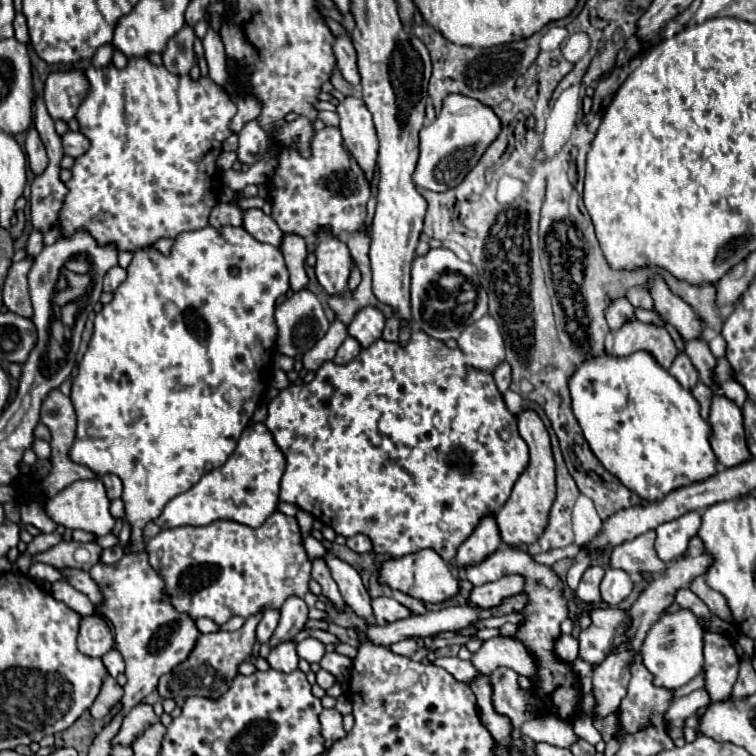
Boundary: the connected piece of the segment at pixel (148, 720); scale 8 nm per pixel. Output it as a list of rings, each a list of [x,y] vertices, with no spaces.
[[[141,703],[137,707],[133,707],[131,713],[125,715],[125,719],[123,719],[121,729],[117,731],[117,735],[111,739],[111,745],[129,747],[153,723],[157,723],[157,717],[155,717],[151,705]]]

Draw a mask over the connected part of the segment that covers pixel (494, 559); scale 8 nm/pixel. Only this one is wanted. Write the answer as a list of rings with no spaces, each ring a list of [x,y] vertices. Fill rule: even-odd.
[[[501,545],[493,555],[489,555],[477,567],[467,567],[467,579],[473,585],[491,583],[491,581],[497,581],[497,579],[501,579],[505,575],[521,575],[525,579],[523,593],[527,597],[527,603],[521,609],[525,619],[517,627],[515,639],[525,645],[525,649],[529,651],[529,655],[535,659],[535,665],[537,665],[535,679],[519,675],[519,687],[529,691],[537,701],[541,701],[543,713],[557,715],[563,721],[573,723],[577,719],[577,715],[579,715],[581,683],[579,683],[579,677],[573,671],[573,667],[567,661],[563,661],[563,659],[559,659],[555,655],[555,641],[561,637],[561,623],[569,615],[567,599],[563,597],[563,587],[559,585],[559,577],[549,565],[535,563],[529,553],[525,553],[521,549],[507,547],[507,545]]]

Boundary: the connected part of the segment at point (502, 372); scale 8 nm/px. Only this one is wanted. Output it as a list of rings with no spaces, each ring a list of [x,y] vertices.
[[[507,361],[501,363],[501,367],[497,367],[497,371],[493,373],[493,377],[495,377],[495,383],[497,383],[499,391],[507,393],[509,385],[511,385],[511,367],[509,367],[509,363]]]

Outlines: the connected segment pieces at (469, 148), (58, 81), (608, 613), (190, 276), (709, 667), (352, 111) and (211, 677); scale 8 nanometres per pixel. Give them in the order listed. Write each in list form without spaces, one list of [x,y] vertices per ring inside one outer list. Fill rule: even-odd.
[[[461,93],[447,95],[443,99],[441,113],[435,117],[435,121],[421,129],[421,153],[417,169],[413,173],[415,185],[437,193],[459,185],[483,157],[487,147],[497,139],[499,131],[501,119],[489,105]]]
[[[81,69],[53,71],[43,89],[43,99],[47,111],[53,119],[69,121],[75,117],[79,105],[89,91],[89,81]]]
[[[605,609],[605,617],[597,617],[590,614],[591,627],[583,629],[579,633],[579,657],[587,663],[601,663],[601,659],[605,659],[607,653],[611,653],[613,649],[624,642],[627,642],[625,631],[629,627],[629,622],[625,623],[625,611],[619,609]],[[609,637],[613,637],[611,644]]]
[[[203,227],[199,231],[187,231],[181,233],[175,239],[175,245],[171,247],[169,255],[159,253],[155,247],[145,247],[135,251],[133,261],[127,267],[127,279],[117,287],[115,297],[111,303],[107,303],[95,317],[95,329],[91,335],[91,341],[87,345],[87,351],[79,363],[77,377],[71,385],[71,401],[77,411],[77,435],[75,445],[69,451],[71,461],[89,467],[95,475],[113,473],[123,481],[123,501],[125,501],[125,519],[131,523],[131,551],[143,551],[145,539],[143,539],[143,525],[153,521],[157,515],[161,515],[161,507],[181,491],[187,491],[193,487],[201,475],[205,475],[211,469],[221,467],[229,455],[237,447],[237,439],[241,437],[241,431],[251,421],[257,403],[263,397],[263,391],[269,385],[271,379],[271,363],[273,363],[273,347],[277,339],[277,323],[275,323],[275,301],[279,295],[289,291],[289,271],[285,267],[283,255],[277,247],[269,243],[259,243],[253,239],[243,227]]]
[[[705,631],[705,689],[709,691],[713,701],[723,701],[731,695],[733,683],[737,681],[739,673],[739,657],[735,655],[733,641],[727,635],[713,635],[711,631]]]
[[[347,97],[337,105],[337,115],[341,119],[339,129],[345,139],[345,147],[359,163],[365,179],[371,183],[377,167],[377,135],[369,109],[363,99]]]
[[[261,615],[249,617],[245,621],[245,625],[237,631],[229,631],[229,633],[219,631],[219,633],[201,635],[195,649],[191,651],[189,659],[159,679],[157,693],[163,699],[177,699],[177,697],[181,697],[181,699],[187,699],[187,697],[219,699],[219,697],[223,697],[227,693],[227,689],[231,687],[233,679],[239,675],[237,673],[239,663],[243,663],[251,655],[251,649],[255,645],[253,631],[255,631],[259,619],[261,619]]]

